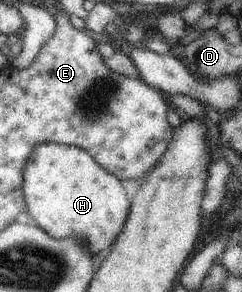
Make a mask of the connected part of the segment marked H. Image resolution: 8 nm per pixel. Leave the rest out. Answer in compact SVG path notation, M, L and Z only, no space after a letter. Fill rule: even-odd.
M45 142L34 147L28 161L22 167L22 196L26 205L29 223L43 228L51 237L61 239L81 236L97 255L111 245L111 241L122 232L130 211L131 200L121 186L120 179L107 173L96 161L79 146Z

